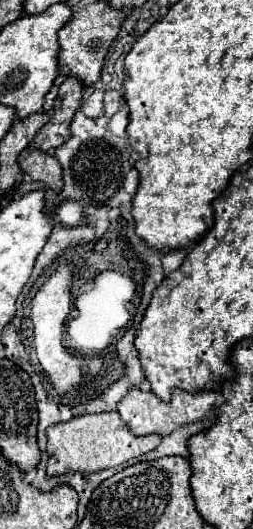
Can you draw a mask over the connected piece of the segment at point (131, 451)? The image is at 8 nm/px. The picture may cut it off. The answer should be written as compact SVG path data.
M117 412L75 416L69 422L55 424L47 430L47 478L67 472L99 472L105 468L121 466L127 460L139 458L161 444L161 436L133 436Z

